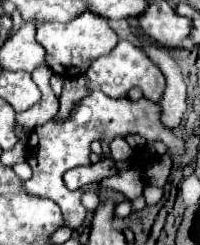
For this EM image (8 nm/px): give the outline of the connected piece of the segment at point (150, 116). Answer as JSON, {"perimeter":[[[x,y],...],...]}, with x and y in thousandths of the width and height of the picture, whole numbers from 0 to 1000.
{"perimeter":[[[460,371],[440,396],[420,396],[410,412],[390,412],[370,429],[370,453],[350,461],[350,478],[250,486],[240,502],[160,527],[160,543],[140,559],[140,673],[160,682],[170,714],[160,714],[160,731],[140,731],[120,747],[130,780],[180,804],[260,812],[310,853],[330,918],[390,935],[430,886],[430,853],[400,829],[400,796],[420,780],[480,771],[490,747],[350,780],[350,771],[330,771],[310,714],[340,690],[370,690],[400,673],[450,673],[450,592],[470,576],[560,576],[580,559],[630,559],[640,543],[690,543],[690,551],[730,559],[730,576],[750,576],[750,584],[810,576],[840,592],[850,616],[920,624],[920,567],[880,535],[860,535],[800,502],[800,429],[750,420],[740,404],[700,404],[700,412],[650,412],[630,396],[560,404],[560,396],[520,388],[510,371]]]}

